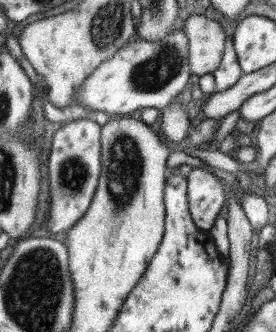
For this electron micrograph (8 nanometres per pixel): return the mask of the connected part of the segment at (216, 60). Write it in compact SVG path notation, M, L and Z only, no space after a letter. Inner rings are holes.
M203 16L189 17L183 25L189 38L191 73L202 76L215 72L224 57L228 38L223 25Z

